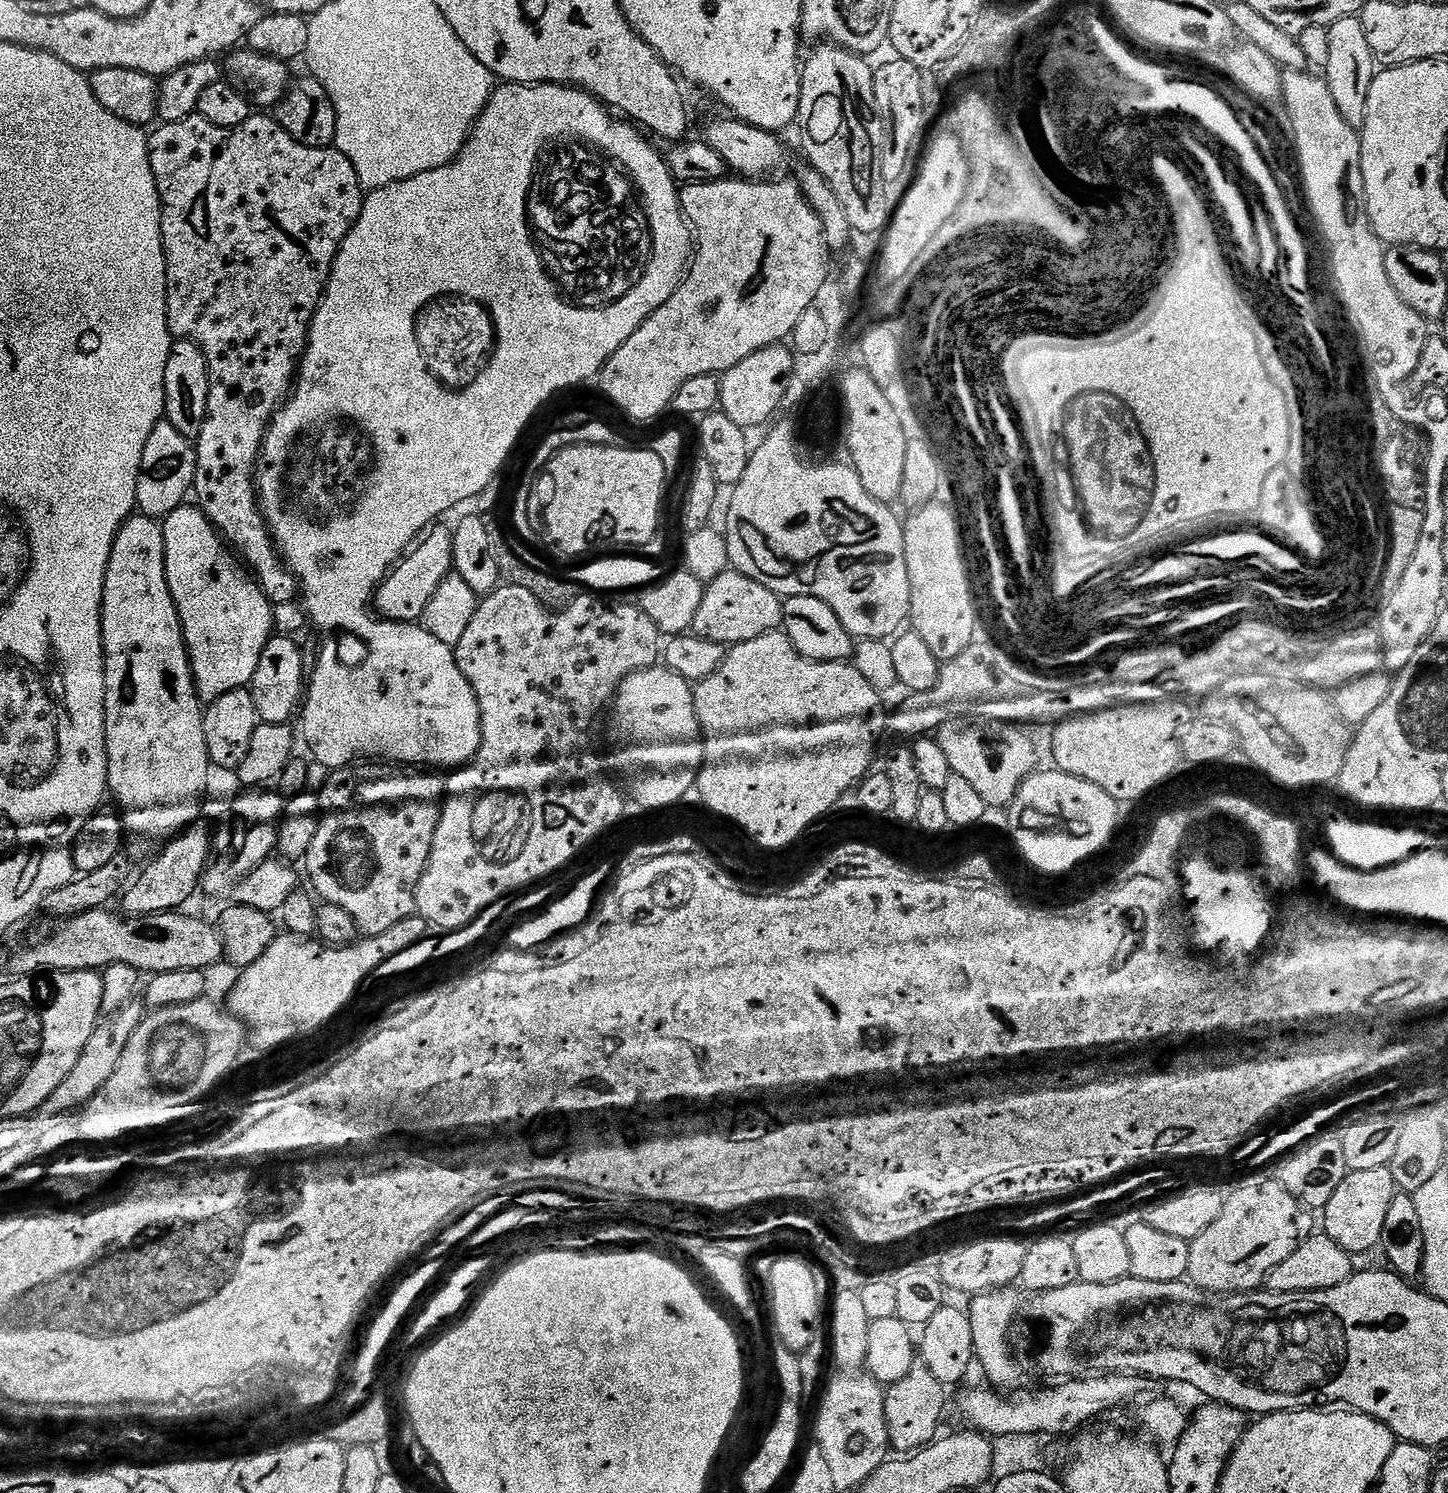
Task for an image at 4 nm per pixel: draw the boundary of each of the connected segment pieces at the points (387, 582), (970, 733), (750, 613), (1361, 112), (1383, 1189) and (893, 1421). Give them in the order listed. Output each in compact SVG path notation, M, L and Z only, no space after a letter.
M436 522L424 529L407 553L392 566L383 582L376 585L374 606L381 615L394 621L416 622L423 617L434 590L450 574L452 563L452 528Z
M952 714L940 725L934 736L942 750L946 750L946 758L953 773L966 778L990 806L1011 805L1024 779L1031 776L1037 767L1036 748L1031 738L1019 728L1021 725L1016 724L1007 724L1004 720L987 720L984 716Z
M727 570L709 579L702 594L702 604L698 606L695 631L701 636L711 636L721 642L749 640L752 636L773 631L782 620L782 600L781 597L776 597L774 589L767 588L763 583L767 584L763 579L739 570Z
M1347 16L1335 20L1328 28L1328 41L1330 58L1328 63L1323 65L1322 72L1330 86L1330 94L1334 94L1334 102L1338 102L1338 110L1342 118L1346 118L1346 122L1350 122L1353 126L1363 125L1366 118L1366 102L1378 65L1370 50L1370 42L1366 42L1366 30L1362 26L1360 16Z
M1391 1167L1349 1172L1342 1186L1334 1190L1334 1198L1330 1198L1328 1205L1322 1209L1323 1235L1331 1238L1341 1250L1349 1254L1368 1252L1372 1247L1375 1249L1382 1238L1382 1226L1386 1226L1390 1202L1394 1202L1397 1194Z
M917 1362L910 1370L910 1374L906 1374L906 1378L902 1378L902 1382L894 1382L887 1387L884 1393L884 1409L886 1410L886 1426L888 1427L888 1443L891 1451L896 1454L915 1454L921 1448L927 1448L933 1440L937 1439L940 1428L940 1415L944 1412L944 1392L945 1385L938 1382L938 1378L934 1378L934 1374L930 1374L930 1370L926 1370L926 1366L922 1362Z

